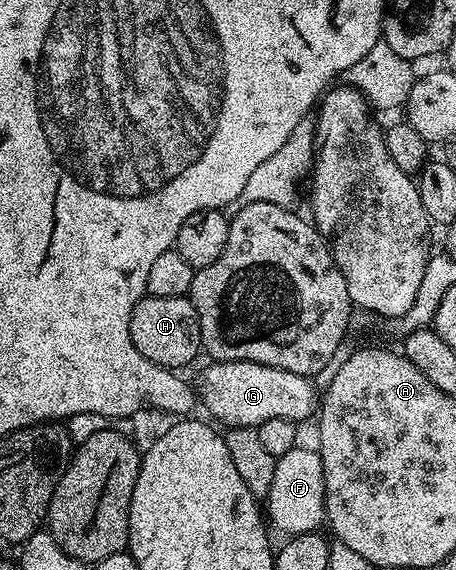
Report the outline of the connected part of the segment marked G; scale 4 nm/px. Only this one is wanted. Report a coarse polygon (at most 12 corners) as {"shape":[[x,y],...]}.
{"shape":[[213,361],[199,401],[222,426],[304,423],[310,378],[250,361]]}

